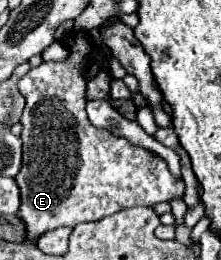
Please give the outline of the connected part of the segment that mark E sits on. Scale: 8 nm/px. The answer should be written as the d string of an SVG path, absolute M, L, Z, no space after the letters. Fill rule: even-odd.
M84 32L70 34L64 44L70 50L68 60L64 62L42 62L38 68L32 68L20 82L18 90L26 98L26 108L20 124L24 126L22 138L22 170L18 172L20 188L20 210L18 218L24 222L26 240L42 236L48 230L70 226L74 228L80 222L96 222L114 212L132 208L132 206L154 206L158 202L172 202L174 198L184 198L184 180L170 174L162 158L152 156L152 152L130 144L126 138L112 134L106 128L96 128L90 124L86 114L86 80L80 76L82 68L90 62L92 44Z

